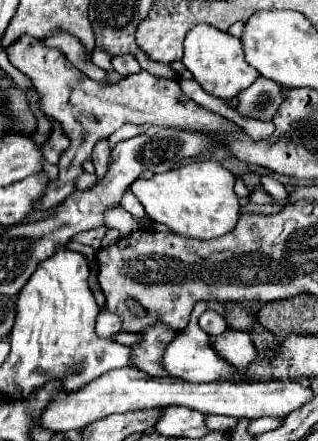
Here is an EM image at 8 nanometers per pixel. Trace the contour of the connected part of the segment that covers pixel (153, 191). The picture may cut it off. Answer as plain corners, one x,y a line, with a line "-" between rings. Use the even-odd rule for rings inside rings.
201,161
153,175
151,179
137,179
131,185
131,193
145,207
151,221
167,225
177,235
213,239
229,233
239,219
239,199
233,185
235,175
231,171
217,161

